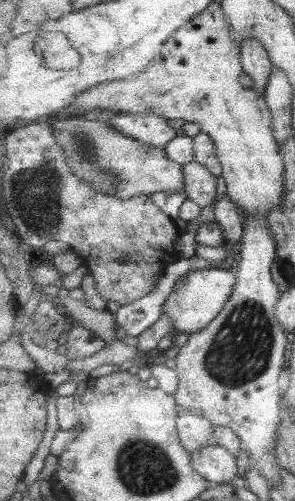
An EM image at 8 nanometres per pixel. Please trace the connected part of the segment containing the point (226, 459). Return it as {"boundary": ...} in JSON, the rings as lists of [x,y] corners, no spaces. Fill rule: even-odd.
{"boundary":[[[214,442],[211,446],[193,453],[196,470],[211,482],[226,484],[239,476],[237,458],[227,448]]]}

